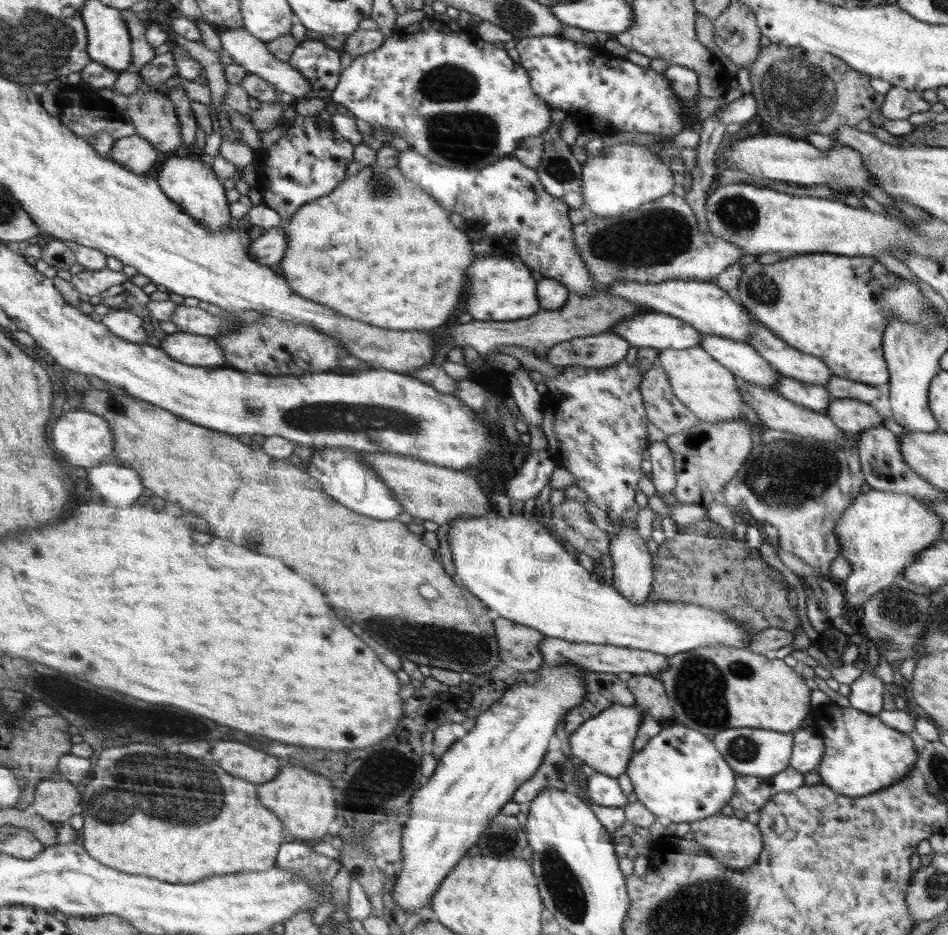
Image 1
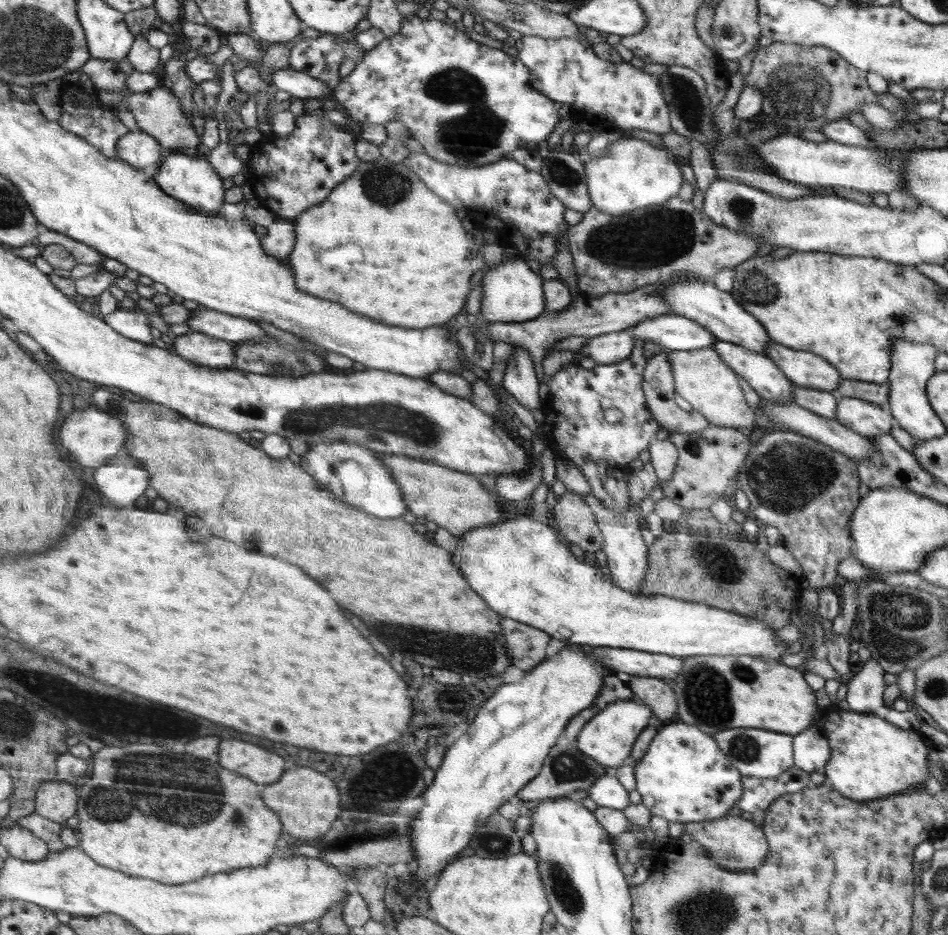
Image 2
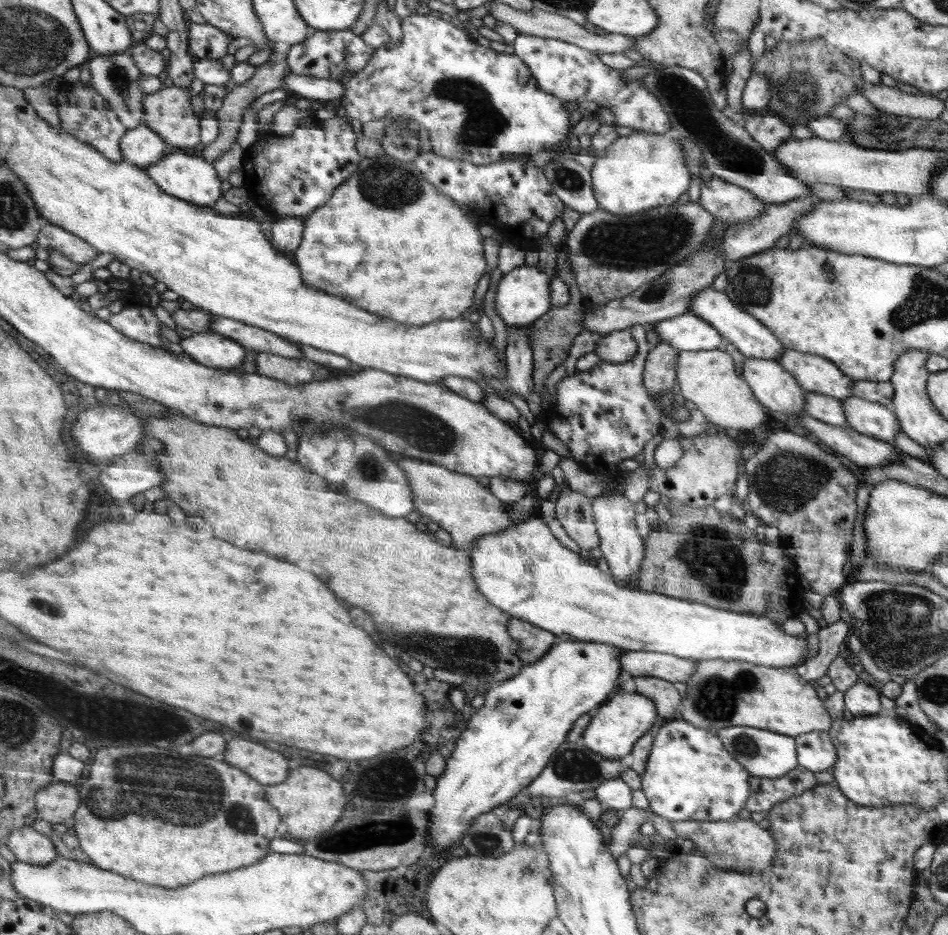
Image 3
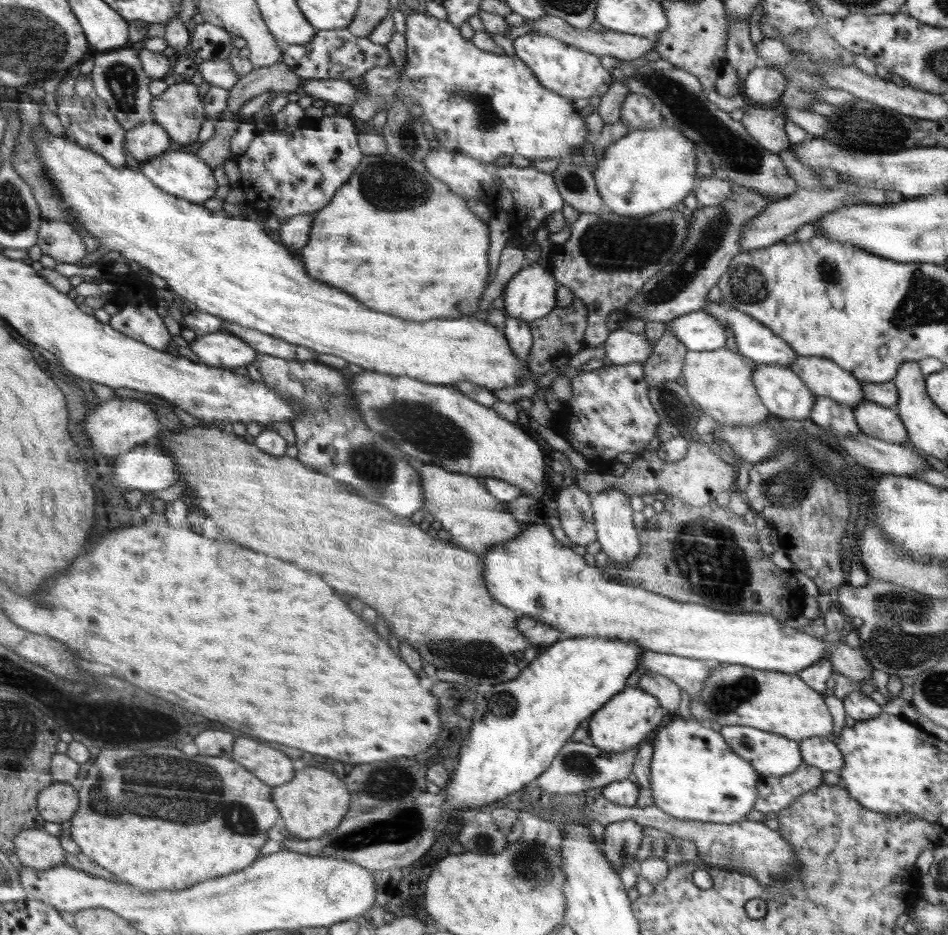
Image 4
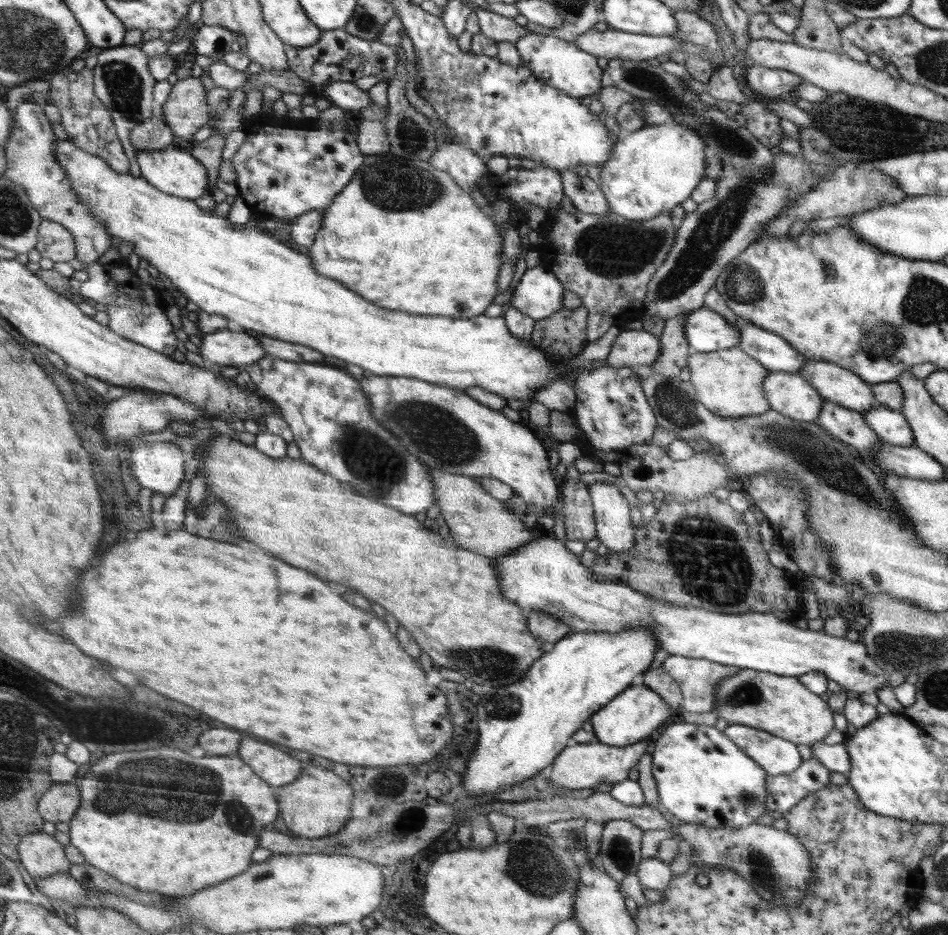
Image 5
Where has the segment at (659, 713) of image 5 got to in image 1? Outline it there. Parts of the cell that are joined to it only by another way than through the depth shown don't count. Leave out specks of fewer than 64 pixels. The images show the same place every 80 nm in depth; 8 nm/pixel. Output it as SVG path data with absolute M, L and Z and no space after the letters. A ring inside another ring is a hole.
M615 704L589 718L568 737L573 756L591 766L596 773L604 773L617 779L625 772L634 754L635 736L639 732L640 723L643 722L644 713L646 712L638 705Z

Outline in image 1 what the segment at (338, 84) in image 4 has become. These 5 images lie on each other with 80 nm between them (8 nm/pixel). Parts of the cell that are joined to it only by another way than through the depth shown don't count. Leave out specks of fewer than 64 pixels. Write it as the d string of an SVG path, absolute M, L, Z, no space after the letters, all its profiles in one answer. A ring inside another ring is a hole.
M244 28L237 29L218 29L222 49L227 52L232 59L240 66L246 68L247 72L252 72L269 82L273 87L282 92L289 92L297 96L299 100L307 98L310 92L310 83L287 62L276 62L274 56L268 52L267 43L256 38Z

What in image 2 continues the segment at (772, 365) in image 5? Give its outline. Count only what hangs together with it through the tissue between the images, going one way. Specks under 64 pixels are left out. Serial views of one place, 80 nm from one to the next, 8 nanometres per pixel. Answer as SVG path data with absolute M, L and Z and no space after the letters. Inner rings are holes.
M696 279L692 282L676 283L663 290L663 300L670 304L674 315L686 316L690 320L698 321L704 328L715 333L718 340L734 343L760 354L765 354L772 342L765 325L756 320L756 317L752 316L752 313L749 313L730 292L721 291L713 283Z

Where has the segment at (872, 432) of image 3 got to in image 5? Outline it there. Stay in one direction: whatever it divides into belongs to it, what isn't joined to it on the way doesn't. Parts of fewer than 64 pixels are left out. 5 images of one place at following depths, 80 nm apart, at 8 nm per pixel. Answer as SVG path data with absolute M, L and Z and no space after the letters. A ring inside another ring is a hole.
M876 407L863 413L868 427L887 443L907 447L914 445L914 435L908 421L898 410L886 407Z

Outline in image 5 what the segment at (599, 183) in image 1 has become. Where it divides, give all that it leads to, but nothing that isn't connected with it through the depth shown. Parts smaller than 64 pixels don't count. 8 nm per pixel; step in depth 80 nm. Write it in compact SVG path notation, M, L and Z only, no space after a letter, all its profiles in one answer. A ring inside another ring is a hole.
M672 122L643 126L621 138L600 170L600 190L611 211L630 220L645 221L684 202L705 178L706 147L706 140L698 132Z

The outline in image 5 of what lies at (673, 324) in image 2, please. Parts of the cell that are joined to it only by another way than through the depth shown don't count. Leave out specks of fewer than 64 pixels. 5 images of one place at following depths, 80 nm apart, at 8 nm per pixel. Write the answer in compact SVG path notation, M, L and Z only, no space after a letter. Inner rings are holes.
M704 306L699 308L699 310L692 311L686 317L683 329L691 352L714 352L720 349L736 347L741 335L739 334L739 328L744 323L746 323L746 320L738 317L737 322L734 325L730 325L722 315Z

